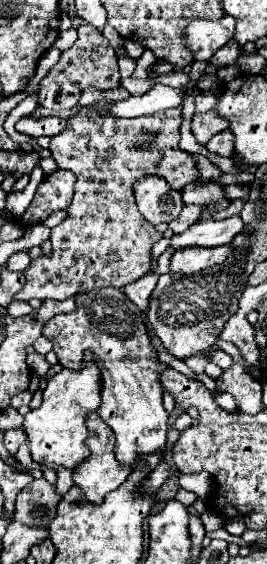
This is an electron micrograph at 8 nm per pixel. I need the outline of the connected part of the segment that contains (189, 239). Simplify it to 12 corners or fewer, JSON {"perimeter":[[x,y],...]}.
{"perimeter":[[240,216],[198,220],[170,238],[170,248],[212,248],[244,230]]}

